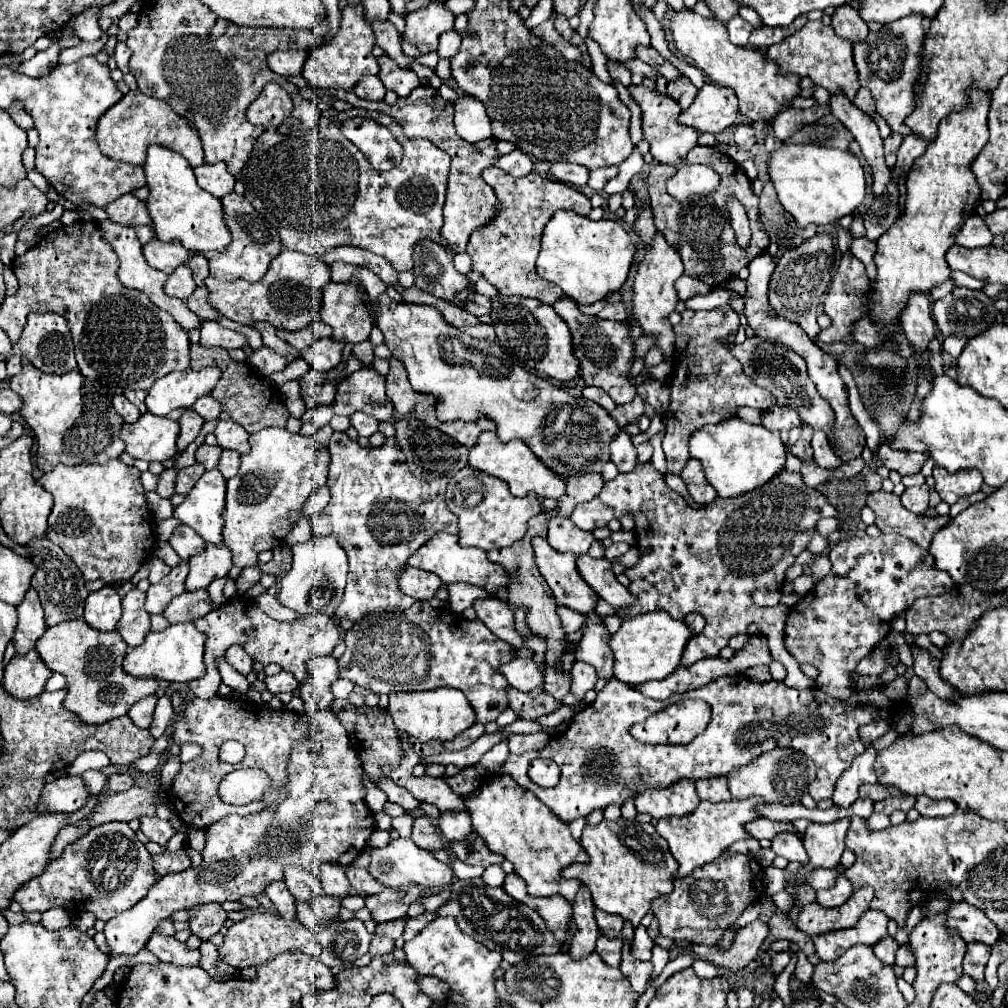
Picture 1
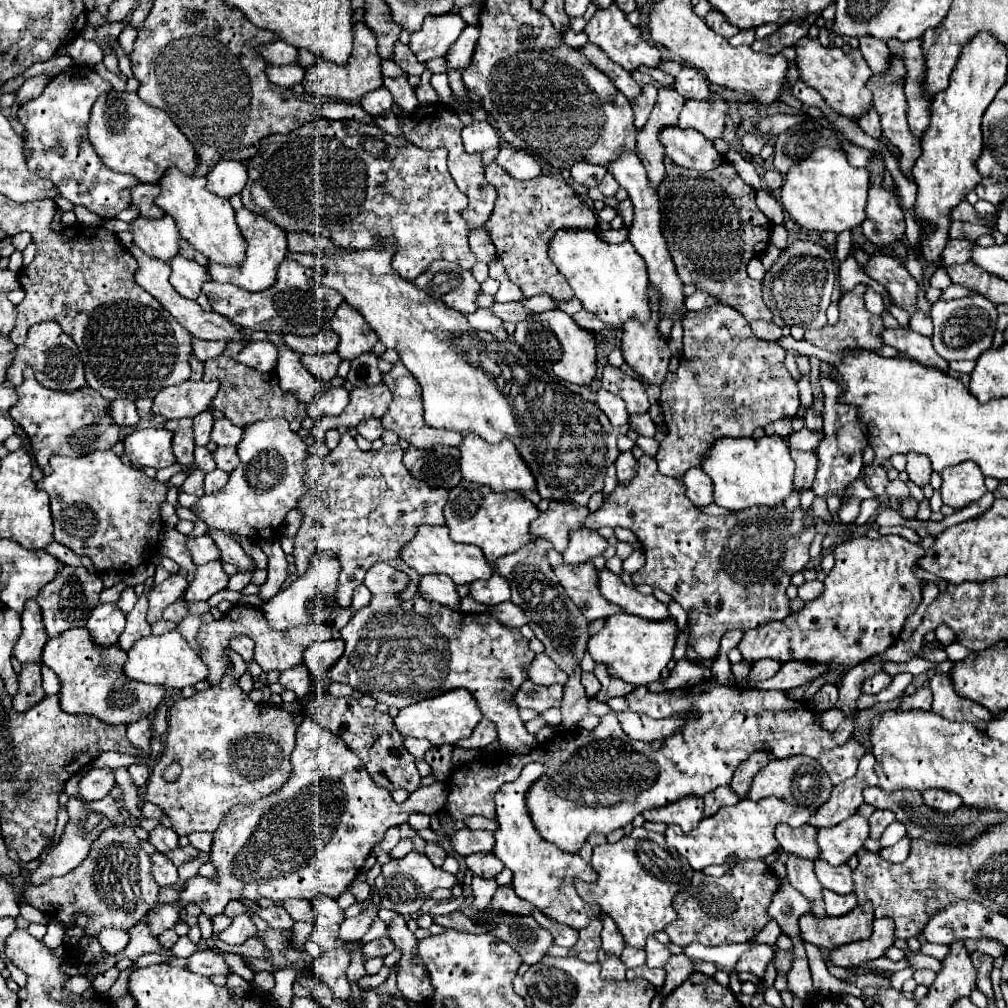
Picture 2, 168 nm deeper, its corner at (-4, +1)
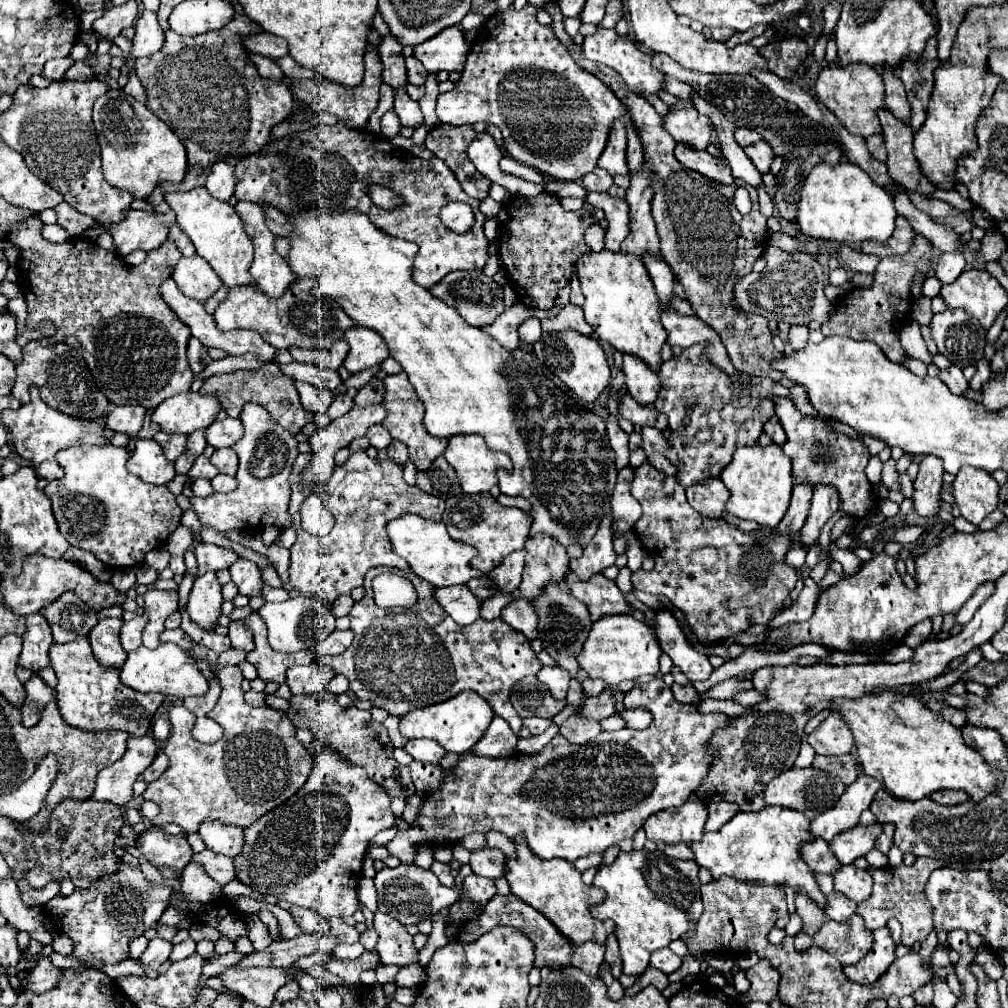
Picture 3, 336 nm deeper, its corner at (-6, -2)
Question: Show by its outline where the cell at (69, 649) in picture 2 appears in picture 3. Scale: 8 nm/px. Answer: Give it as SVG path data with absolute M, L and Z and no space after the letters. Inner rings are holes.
M81 637L71 643L53 643L49 649L49 657L53 653L51 667L57 673L57 705L63 719L69 725L75 725L85 731L107 731L121 729L129 735L145 735L151 723L151 717L163 703L163 693L139 693L129 689L119 679L119 669L101 665L93 653L87 637Z

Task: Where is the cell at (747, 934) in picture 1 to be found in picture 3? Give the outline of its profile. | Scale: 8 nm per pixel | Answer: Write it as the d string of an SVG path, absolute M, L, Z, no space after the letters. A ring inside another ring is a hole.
M761 959L757 965L749 967L745 975L751 981L751 989L745 993L745 1003L751 1001L771 1003L777 997L779 973L773 969L773 965L769 965L769 961Z

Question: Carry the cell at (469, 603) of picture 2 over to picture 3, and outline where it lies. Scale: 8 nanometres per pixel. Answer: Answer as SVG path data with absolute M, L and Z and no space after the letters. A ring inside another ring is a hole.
M495 593L493 597L485 599L481 605L481 617L483 619L499 619L501 609L507 605L507 601L515 599L515 595L503 595L503 593Z

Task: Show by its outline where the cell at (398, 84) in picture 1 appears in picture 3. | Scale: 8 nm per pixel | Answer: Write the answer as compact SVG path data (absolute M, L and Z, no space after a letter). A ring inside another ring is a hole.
M405 89L395 91L395 107L393 107L405 127L419 127L423 123L423 113L419 103L415 103Z

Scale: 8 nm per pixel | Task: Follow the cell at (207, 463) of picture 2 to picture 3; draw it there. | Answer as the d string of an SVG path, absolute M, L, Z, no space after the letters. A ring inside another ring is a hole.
M199 455L197 461L193 463L191 471L189 471L189 477L191 479L197 479L197 477L205 477L205 479L213 479L219 471L211 465L211 461L205 457L205 455Z

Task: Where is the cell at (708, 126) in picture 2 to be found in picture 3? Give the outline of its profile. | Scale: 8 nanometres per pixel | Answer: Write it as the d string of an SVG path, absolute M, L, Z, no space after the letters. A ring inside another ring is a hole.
M691 103L671 109L663 119L663 127L677 143L691 145L693 149L707 149L713 133L709 117L699 115Z

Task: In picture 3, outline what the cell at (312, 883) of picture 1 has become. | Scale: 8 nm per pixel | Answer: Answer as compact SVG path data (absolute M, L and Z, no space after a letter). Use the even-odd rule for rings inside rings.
M329 917L329 927L331 927L331 935L339 937L343 943L355 943L359 941L359 931L347 923L343 923L341 917Z

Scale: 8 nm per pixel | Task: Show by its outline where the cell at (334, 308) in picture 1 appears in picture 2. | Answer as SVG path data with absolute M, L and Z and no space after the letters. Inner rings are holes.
M341 304L331 318L331 330L341 338L337 354L341 356L341 360L347 362L355 360L365 352L371 352L377 342L377 334L367 326L361 314L347 304Z

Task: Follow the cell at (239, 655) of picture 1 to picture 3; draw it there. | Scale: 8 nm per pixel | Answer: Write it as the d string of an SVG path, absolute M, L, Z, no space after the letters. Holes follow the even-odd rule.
M231 621L229 623L229 639L231 639L231 647L243 649L247 653L251 653L255 647L251 633L243 627L243 621Z

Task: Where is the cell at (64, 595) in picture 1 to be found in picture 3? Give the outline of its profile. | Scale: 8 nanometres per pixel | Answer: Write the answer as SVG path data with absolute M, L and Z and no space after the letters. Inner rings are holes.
M75 591L63 593L51 605L43 607L41 613L49 621L55 643L67 643L75 641L77 637L87 637L99 621L99 613L83 603Z

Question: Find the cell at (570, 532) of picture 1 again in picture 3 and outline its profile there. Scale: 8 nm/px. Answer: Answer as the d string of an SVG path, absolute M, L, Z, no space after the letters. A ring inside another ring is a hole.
M612 515L604 517L595 537L583 547L583 555L569 563L569 569L577 573L579 579L587 581L591 575L601 573L605 567L615 563L615 549L613 549L613 531L611 529Z

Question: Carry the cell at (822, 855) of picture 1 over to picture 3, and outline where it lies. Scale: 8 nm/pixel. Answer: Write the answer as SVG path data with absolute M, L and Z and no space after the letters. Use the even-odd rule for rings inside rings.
M855 825L853 829L839 833L829 841L829 851L841 865L853 863L857 857L863 857L867 851L873 849L875 839L881 833L881 825Z

